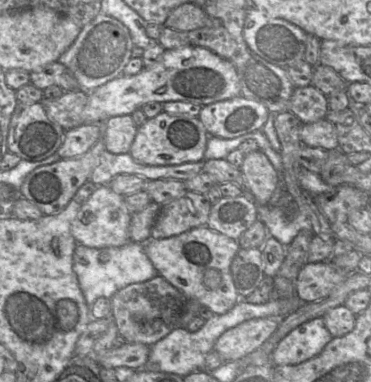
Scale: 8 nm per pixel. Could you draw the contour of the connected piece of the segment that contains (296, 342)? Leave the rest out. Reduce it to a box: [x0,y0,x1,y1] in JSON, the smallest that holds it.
[272,318,332,366]

